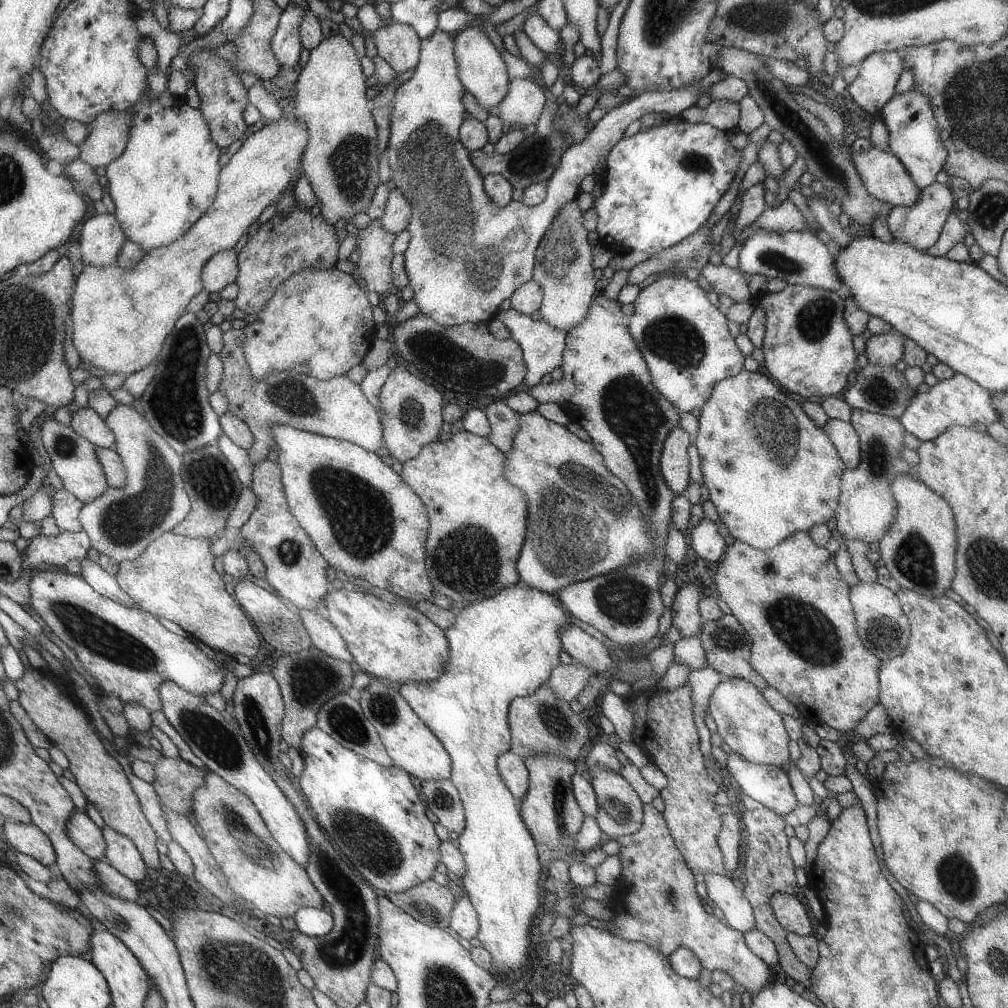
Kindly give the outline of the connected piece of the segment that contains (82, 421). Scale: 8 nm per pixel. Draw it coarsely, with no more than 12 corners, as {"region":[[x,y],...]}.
{"region":[[80,408],[71,426],[96,446],[115,449],[116,433],[93,408]]}

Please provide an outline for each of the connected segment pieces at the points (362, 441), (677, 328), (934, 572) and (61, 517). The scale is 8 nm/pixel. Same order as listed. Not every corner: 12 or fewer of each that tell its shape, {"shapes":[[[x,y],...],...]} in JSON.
{"shapes":[[[241,329],[224,334],[219,385],[255,444],[277,424],[385,446],[384,421],[348,374],[255,380]],[[696,280],[639,290],[626,322],[679,411],[745,357]],[[910,474],[875,557],[902,588],[944,596],[955,514]],[[69,490],[57,491],[52,515],[59,530],[84,531],[83,502]]]}

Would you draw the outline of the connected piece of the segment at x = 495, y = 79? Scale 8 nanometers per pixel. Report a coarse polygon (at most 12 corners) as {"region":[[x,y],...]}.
{"region":[[480,26],[452,39],[465,91],[493,112],[509,84]]}

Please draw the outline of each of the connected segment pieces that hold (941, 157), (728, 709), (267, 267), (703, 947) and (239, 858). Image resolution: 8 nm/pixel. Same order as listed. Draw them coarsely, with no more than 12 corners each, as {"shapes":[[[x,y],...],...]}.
{"shapes":[[[913,89],[884,105],[890,153],[916,189],[948,152],[928,97]],[[721,680],[707,711],[751,763],[785,767],[788,732],[761,691]],[[275,211],[238,252],[235,306],[256,314],[283,280],[332,270],[322,213]],[[663,814],[619,844],[607,932],[687,948],[752,999],[771,967],[703,910]],[[211,768],[194,814],[233,892],[265,916],[326,908],[253,800]]]}

